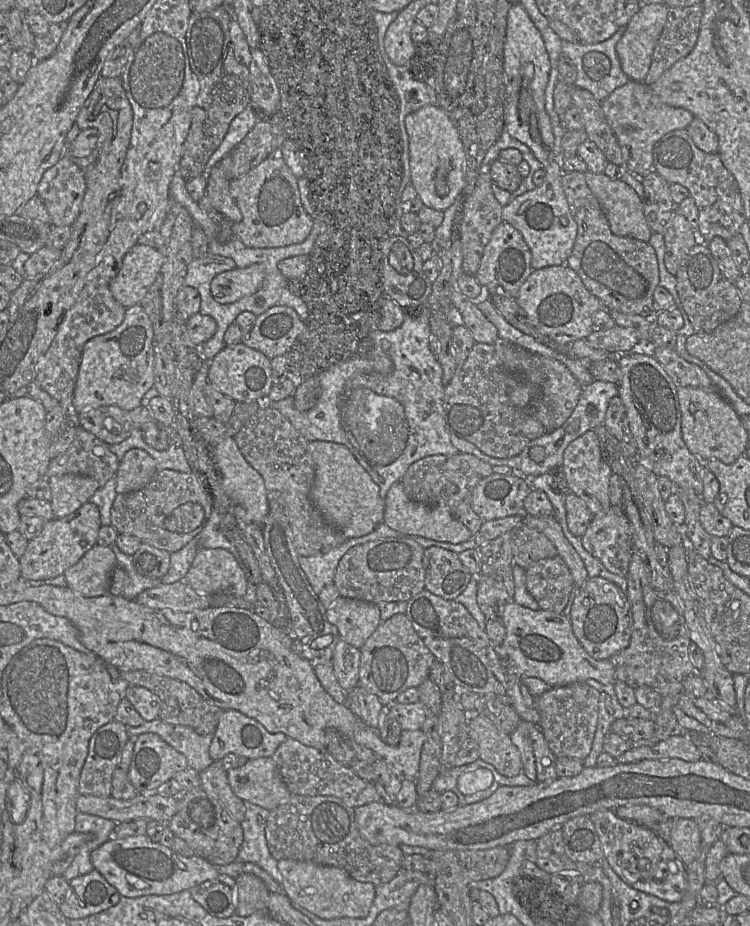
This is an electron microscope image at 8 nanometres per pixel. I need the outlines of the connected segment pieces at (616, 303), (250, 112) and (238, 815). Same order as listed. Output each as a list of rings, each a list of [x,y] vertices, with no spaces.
[[[564,173],[562,188],[577,224],[576,240],[566,265],[579,275],[605,309],[652,318],[656,313],[654,290],[659,286],[659,266],[654,248],[647,242],[612,233],[599,201],[587,185],[585,173]]]
[[[248,105],[230,123],[229,129],[221,144],[211,155],[207,162],[207,169],[217,165],[226,155],[228,155],[249,133],[262,116],[252,106]]]
[[[215,761],[207,769],[200,772],[201,788],[222,804],[225,810],[240,823],[246,814],[245,802],[232,791],[228,771],[221,761]]]

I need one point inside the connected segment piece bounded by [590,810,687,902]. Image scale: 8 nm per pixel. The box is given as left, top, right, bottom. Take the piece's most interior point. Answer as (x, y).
(644, 861)

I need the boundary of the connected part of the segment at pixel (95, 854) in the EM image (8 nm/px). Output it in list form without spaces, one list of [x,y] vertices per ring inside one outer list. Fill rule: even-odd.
[[[146,834],[125,838],[112,837],[92,852],[91,861],[94,869],[122,896],[129,898],[169,895],[190,890],[219,875],[216,866],[204,858],[196,854],[191,857],[182,856],[169,847],[153,842]]]

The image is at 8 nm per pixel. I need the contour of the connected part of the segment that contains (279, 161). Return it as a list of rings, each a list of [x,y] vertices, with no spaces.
[[[273,154],[246,174],[231,180],[229,192],[243,216],[240,222],[232,223],[234,236],[251,248],[278,248],[303,242],[312,231],[314,219],[301,203],[297,179],[279,154]]]

